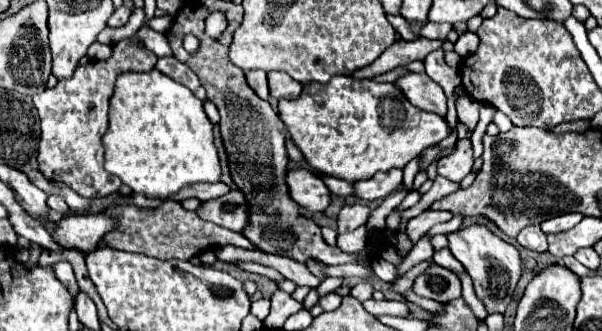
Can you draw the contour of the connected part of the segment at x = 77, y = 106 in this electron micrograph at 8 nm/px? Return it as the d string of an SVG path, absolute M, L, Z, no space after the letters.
M121 40L113 48L109 60L91 60L79 66L69 80L61 80L55 88L47 88L33 96L33 102L41 118L41 142L39 142L39 170L49 180L61 180L71 186L79 196L99 198L119 192L119 178L101 176L103 170L103 142L101 136L107 132L107 108L113 94L113 86L123 72L147 72L155 66L157 56L139 48L137 40Z

